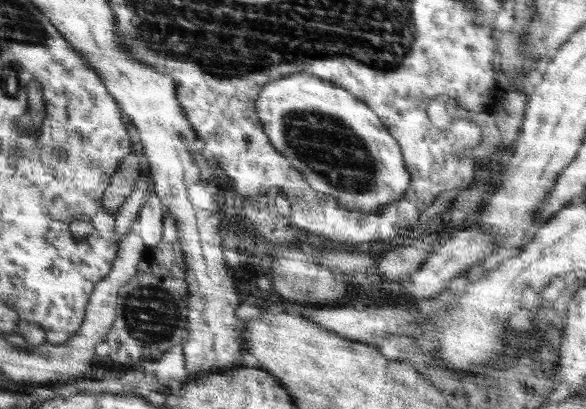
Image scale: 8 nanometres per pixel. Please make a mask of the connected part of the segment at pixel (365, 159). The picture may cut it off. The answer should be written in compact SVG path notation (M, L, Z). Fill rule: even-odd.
M309 74L291 75L280 80L272 81L269 85L265 85L265 89L261 91L257 97L257 114L260 116L260 121L263 122L263 128L271 138L271 144L275 146L293 166L295 166L305 177L308 184L315 190L320 190L321 193L335 197L341 206L350 211L360 211L361 213L377 214L381 207L391 204L393 201L400 200L404 193L408 191L409 184L412 181L411 174L403 161L403 149L399 142L391 134L391 131L380 120L380 116L365 102L359 101L349 90L343 89L341 86L336 86L334 83L323 81L320 77Z

